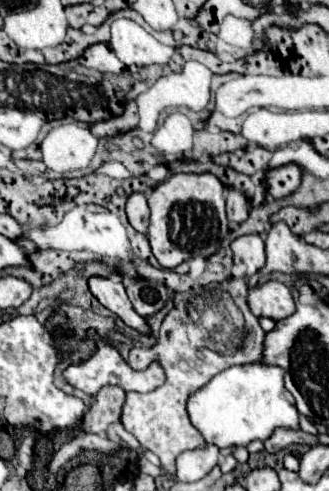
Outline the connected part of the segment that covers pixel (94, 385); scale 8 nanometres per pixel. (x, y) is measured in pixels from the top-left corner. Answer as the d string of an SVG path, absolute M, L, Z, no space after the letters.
M88 329L88 331L86 331L86 341L92 341L92 343L94 343L94 353L92 353L90 357L78 361L78 363L70 363L70 365L64 369L64 379L66 379L72 387L76 387L76 389L80 389L80 391L84 391L84 393L88 393L88 395L98 393L98 391L100 391L102 387L106 387L106 385L118 385L118 387L122 387L126 393L128 393L128 391L146 393L146 391L154 391L156 387L160 387L160 385L166 381L166 373L162 371L162 365L160 365L158 361L154 361L150 367L146 367L146 369L142 369L142 371L134 371L134 369L124 361L124 357L120 355L120 351L118 351L112 343L108 343L106 339L102 339L94 329Z

